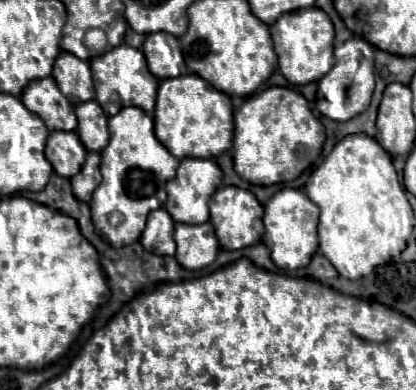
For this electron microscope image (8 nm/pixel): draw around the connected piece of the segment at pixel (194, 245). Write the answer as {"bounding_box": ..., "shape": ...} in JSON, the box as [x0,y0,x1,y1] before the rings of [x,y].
{"bounding_box":[175,223,219,271],"shape":[[[211,223],[201,225],[175,225],[175,243],[177,253],[175,259],[183,269],[195,271],[211,265],[219,253],[219,243]]]}

